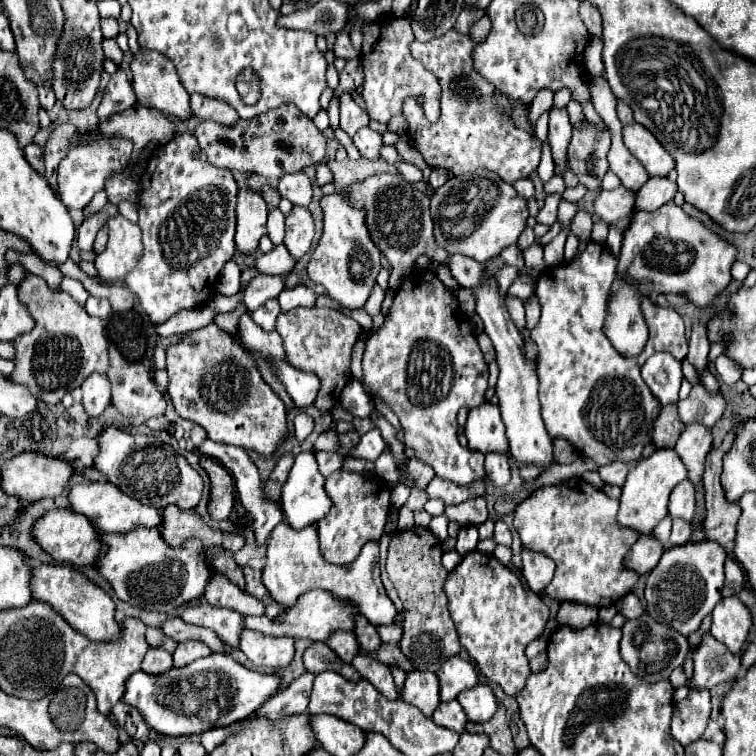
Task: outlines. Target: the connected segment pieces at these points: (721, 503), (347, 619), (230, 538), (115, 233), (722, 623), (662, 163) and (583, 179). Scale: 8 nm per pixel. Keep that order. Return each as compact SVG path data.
M731 429L721 447L713 449L705 459L705 473L703 473L703 485L705 485L705 539L715 541L721 547L727 547L735 541L735 527L741 517L741 507L737 503L727 501L725 491L721 487L719 475L721 475L721 455L731 447L731 439L735 439L735 429Z
M309 591L289 607L281 617L269 619L265 615L261 617L245 617L245 627L251 631L259 631L263 635L273 635L273 637L293 637L293 639L311 639L311 641L327 641L333 631L355 631L355 617L361 615L357 605L349 599L339 599L327 591Z
M165 507L163 515L163 537L169 543L183 543L185 539L201 539L205 547L225 547L231 553L237 553L245 545L245 535L221 533L211 529L203 517L195 511L179 511L179 507Z
M117 215L109 219L109 241L103 253L95 257L95 269L105 283L123 281L139 263L143 253L141 229Z
M737 595L723 597L715 609L713 609L713 623L711 623L711 635L725 643L727 649L735 655L741 653L749 629L751 629L751 613L743 603L739 603Z
M639 123L623 127L623 143L639 159L649 177L667 177L675 169L673 157L661 147L661 143Z
M583 119L581 127L573 127L573 137L567 149L569 169L587 189L599 189L603 175L609 171L607 153L611 149L611 131Z

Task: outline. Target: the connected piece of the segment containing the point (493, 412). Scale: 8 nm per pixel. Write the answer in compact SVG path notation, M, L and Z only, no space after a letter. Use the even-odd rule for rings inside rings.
M483 403L473 409L467 417L467 439L469 447L481 453L503 453L507 455L507 435L503 431L503 421L499 415L499 407L491 403Z

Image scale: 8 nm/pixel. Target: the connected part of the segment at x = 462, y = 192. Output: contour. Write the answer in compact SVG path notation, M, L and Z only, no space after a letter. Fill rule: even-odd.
M477 169L467 175L453 177L447 181L443 187L435 189L435 195L431 197L431 217L435 223L435 241L441 249L447 253L461 253L465 257L471 257L475 261L489 261L499 255L505 247L511 247L517 243L521 231L527 227L527 201L517 195L515 187L499 179L499 175L487 171L487 169Z

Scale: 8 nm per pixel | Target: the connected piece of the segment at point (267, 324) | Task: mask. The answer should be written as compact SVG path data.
M269 299L265 305L261 305L255 313L251 313L251 317L255 319L255 323L259 323L263 329L275 329L275 321L277 315L281 313L281 305L277 299Z

